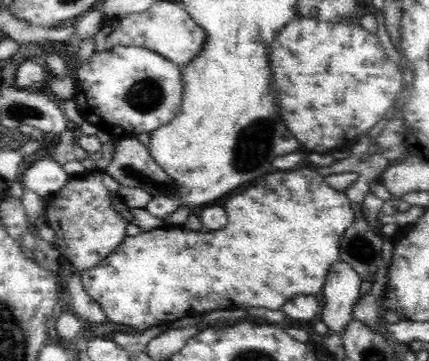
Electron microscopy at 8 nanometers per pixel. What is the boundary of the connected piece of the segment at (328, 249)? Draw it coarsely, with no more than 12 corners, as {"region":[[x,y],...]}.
{"region":[[310,168],[164,224],[83,287],[144,331],[323,291],[358,213]]}

